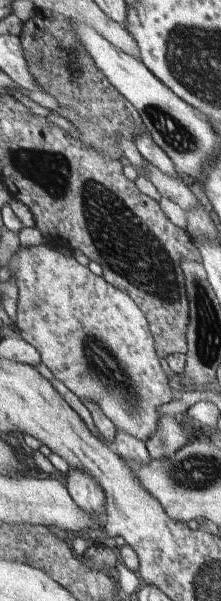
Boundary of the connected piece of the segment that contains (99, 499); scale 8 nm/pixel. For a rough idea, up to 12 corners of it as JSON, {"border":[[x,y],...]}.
{"border":[[69,468],[67,491],[85,513],[105,508],[103,488],[80,469]]}

